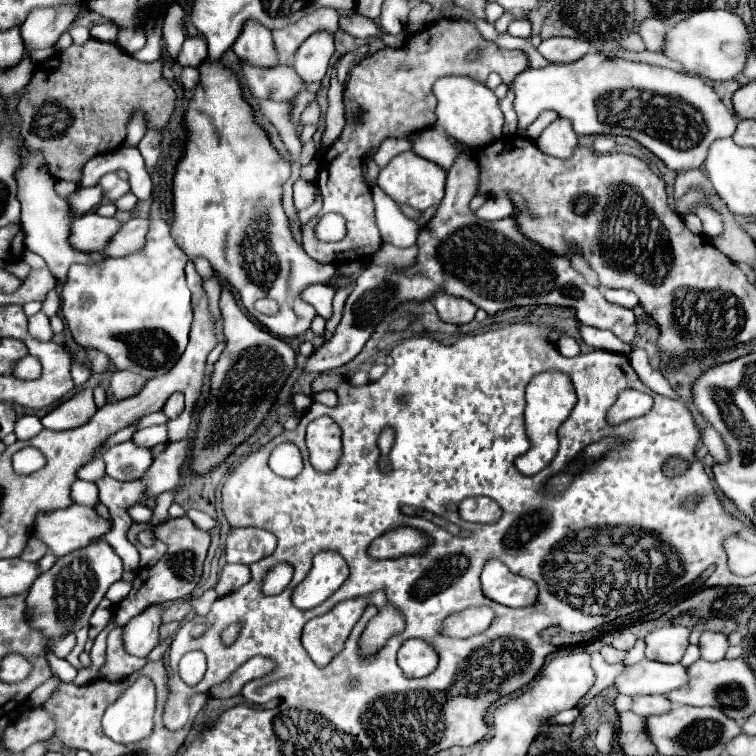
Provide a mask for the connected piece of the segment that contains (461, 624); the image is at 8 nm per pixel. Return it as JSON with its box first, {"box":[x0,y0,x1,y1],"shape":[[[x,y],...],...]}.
{"box":[441,606,495,638],"shape":[[[475,606],[463,612],[455,612],[445,618],[441,634],[449,638],[469,638],[485,632],[495,618],[495,612],[489,606]]]}

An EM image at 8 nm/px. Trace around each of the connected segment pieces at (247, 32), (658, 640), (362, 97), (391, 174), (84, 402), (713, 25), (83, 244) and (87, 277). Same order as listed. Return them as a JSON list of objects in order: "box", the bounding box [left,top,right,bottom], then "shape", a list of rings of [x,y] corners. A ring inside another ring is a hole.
[{"box":[233,20,279,68],"shape":[[[253,20],[251,24],[247,24],[247,28],[243,28],[239,40],[233,44],[233,50],[241,60],[255,68],[279,66],[271,30],[263,28],[261,24],[255,24]]]},{"box":[645,626,691,662],"shape":[[[663,626],[659,630],[653,630],[645,642],[647,642],[647,658],[657,662],[679,662],[689,646],[689,634],[691,628],[685,626]]]},{"box":[303,18,527,264],"shape":[[[441,18],[439,22],[431,22],[427,24],[421,32],[413,34],[409,38],[409,44],[405,44],[403,48],[391,50],[391,48],[383,48],[371,56],[365,56],[357,66],[353,66],[349,82],[347,82],[347,90],[343,94],[343,104],[345,104],[345,128],[341,132],[341,136],[329,146],[329,150],[325,150],[323,158],[321,158],[321,170],[317,176],[317,186],[321,190],[323,196],[323,208],[317,214],[315,220],[311,220],[305,228],[303,228],[303,248],[305,252],[313,258],[319,260],[321,264],[339,264],[339,262],[351,262],[351,260],[363,260],[373,256],[379,248],[381,248],[381,236],[375,224],[375,208],[373,208],[373,198],[371,198],[371,188],[367,184],[363,184],[363,174],[361,174],[361,166],[365,156],[373,150],[379,148],[379,144],[385,138],[409,138],[425,128],[435,126],[435,96],[433,96],[433,84],[443,78],[443,76],[469,76],[477,82],[485,82],[487,76],[491,72],[497,72],[505,84],[511,84],[511,80],[519,74],[527,70],[527,54],[521,50],[503,50],[493,42],[487,42],[477,26],[473,22],[467,20],[455,20],[455,18]],[[477,50],[477,58],[475,60],[467,60],[469,52]],[[327,212],[337,212],[341,216],[345,216],[347,220],[347,234],[343,240],[339,242],[321,242],[315,236],[315,224],[319,222],[319,218]]]},{"box":[377,152,447,212],"shape":[[[403,152],[403,154],[395,156],[385,168],[381,168],[379,178],[377,178],[377,186],[389,198],[393,198],[397,204],[407,204],[407,206],[423,212],[429,206],[437,206],[443,200],[443,196],[445,196],[445,176],[447,176],[447,172],[443,168],[439,168],[437,164],[417,156],[415,152]]]},{"box":[41,388,97,430],"shape":[[[85,388],[71,396],[67,402],[59,404],[55,410],[51,410],[47,416],[41,418],[43,427],[49,430],[71,430],[87,424],[91,416],[95,414],[97,406],[93,402],[93,390]]]},{"box":[663,10,753,80],"shape":[[[699,10],[687,20],[681,20],[667,32],[667,48],[663,50],[671,60],[685,66],[687,72],[711,80],[733,80],[743,72],[747,58],[753,52],[751,32],[745,22],[729,10]]]},{"box":[71,214,123,252],"shape":[[[83,214],[75,218],[71,228],[71,244],[81,252],[95,252],[103,250],[111,238],[123,226],[117,218],[103,218],[99,214]]]},{"box":[61,204,193,380],"shape":[[[155,204],[151,210],[151,232],[147,234],[147,244],[143,250],[123,258],[107,258],[103,264],[71,266],[69,278],[61,292],[61,300],[63,300],[61,312],[65,324],[71,330],[73,340],[81,348],[93,348],[105,352],[117,370],[139,374],[145,380],[153,380],[169,372],[187,348],[189,330],[193,322],[191,292],[185,284],[185,274],[183,274],[187,260],[189,260],[187,254],[171,238],[169,224],[163,220],[159,206]]]}]

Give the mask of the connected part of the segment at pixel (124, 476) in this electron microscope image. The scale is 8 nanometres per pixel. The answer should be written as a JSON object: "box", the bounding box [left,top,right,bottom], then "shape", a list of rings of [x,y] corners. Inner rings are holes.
{"box":[103,440,153,480],"shape":[[[131,440],[103,450],[107,474],[115,480],[139,480],[151,466],[153,458],[147,448],[135,446]]]}

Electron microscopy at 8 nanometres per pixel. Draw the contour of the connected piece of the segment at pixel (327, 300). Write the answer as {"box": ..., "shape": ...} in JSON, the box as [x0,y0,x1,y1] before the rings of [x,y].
{"box":[301,284,337,320],"shape":[[[311,284],[307,286],[303,292],[301,292],[301,300],[309,302],[319,316],[323,316],[325,320],[331,316],[333,308],[331,308],[331,302],[333,302],[333,296],[335,296],[337,288],[335,286],[325,286],[325,284]]]}

